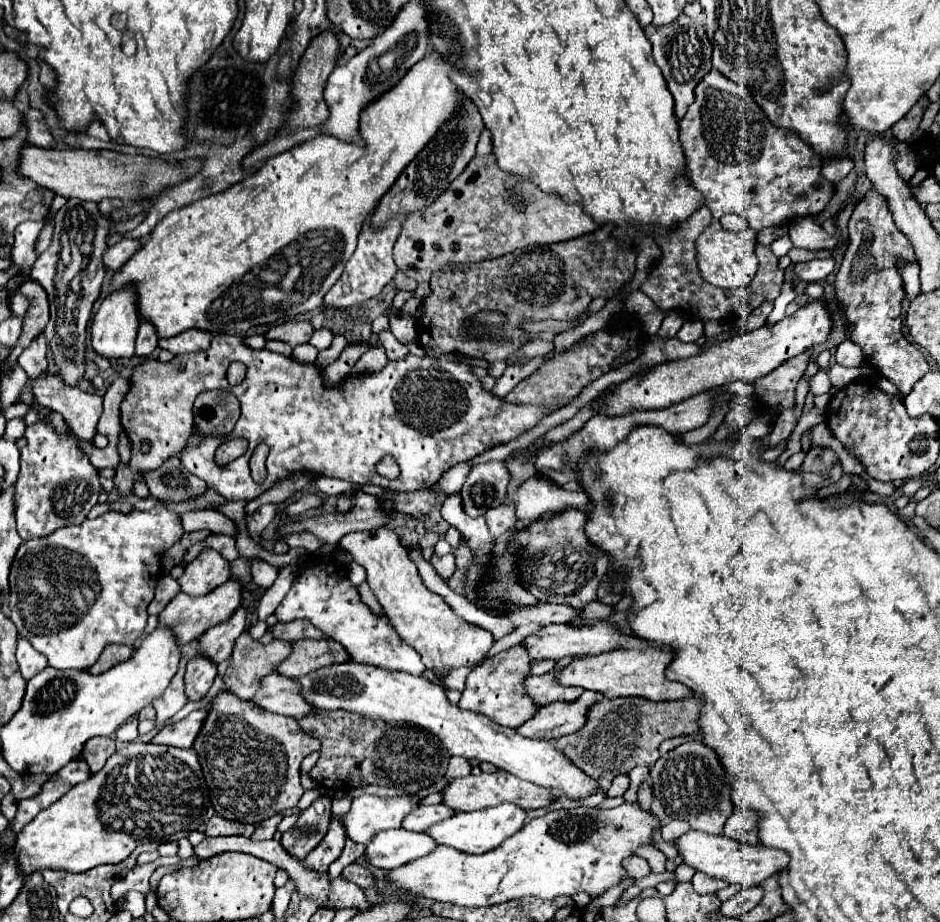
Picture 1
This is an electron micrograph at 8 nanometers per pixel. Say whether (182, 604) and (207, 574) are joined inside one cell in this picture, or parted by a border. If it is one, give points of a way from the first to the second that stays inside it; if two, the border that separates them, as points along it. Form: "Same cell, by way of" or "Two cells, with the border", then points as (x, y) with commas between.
Two cells, with the border (182, 592), (195, 597), (207, 595), (207, 593), (214, 591), (219, 585), (229, 581), (232, 576)

